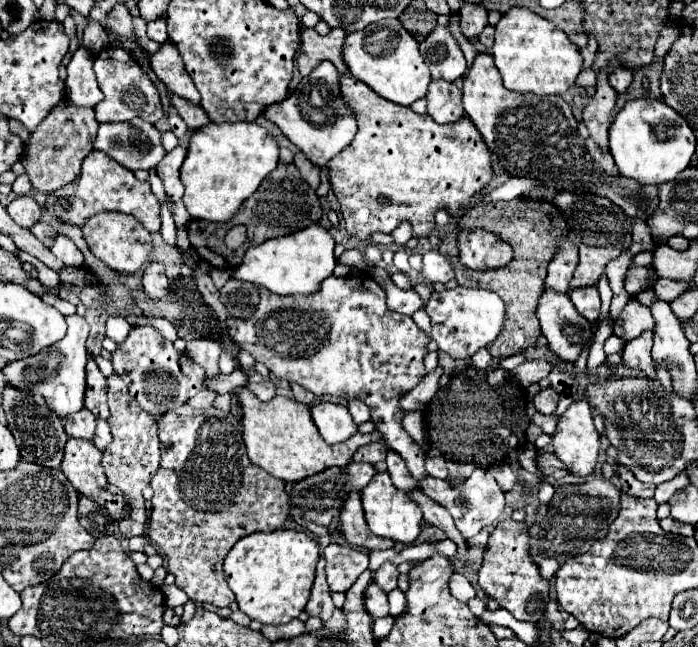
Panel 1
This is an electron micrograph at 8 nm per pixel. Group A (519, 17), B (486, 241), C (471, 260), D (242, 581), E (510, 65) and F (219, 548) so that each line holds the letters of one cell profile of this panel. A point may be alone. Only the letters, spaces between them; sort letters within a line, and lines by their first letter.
A E
B C
D
F

